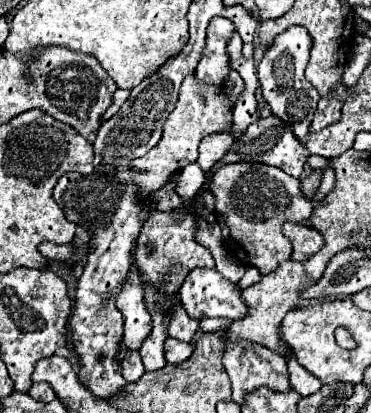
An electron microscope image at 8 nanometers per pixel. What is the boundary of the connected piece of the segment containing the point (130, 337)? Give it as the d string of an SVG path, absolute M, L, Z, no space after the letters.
M132 269L130 277L126 279L126 285L116 299L116 305L124 315L124 345L138 351L152 331L152 315L144 305L144 287L136 269Z

